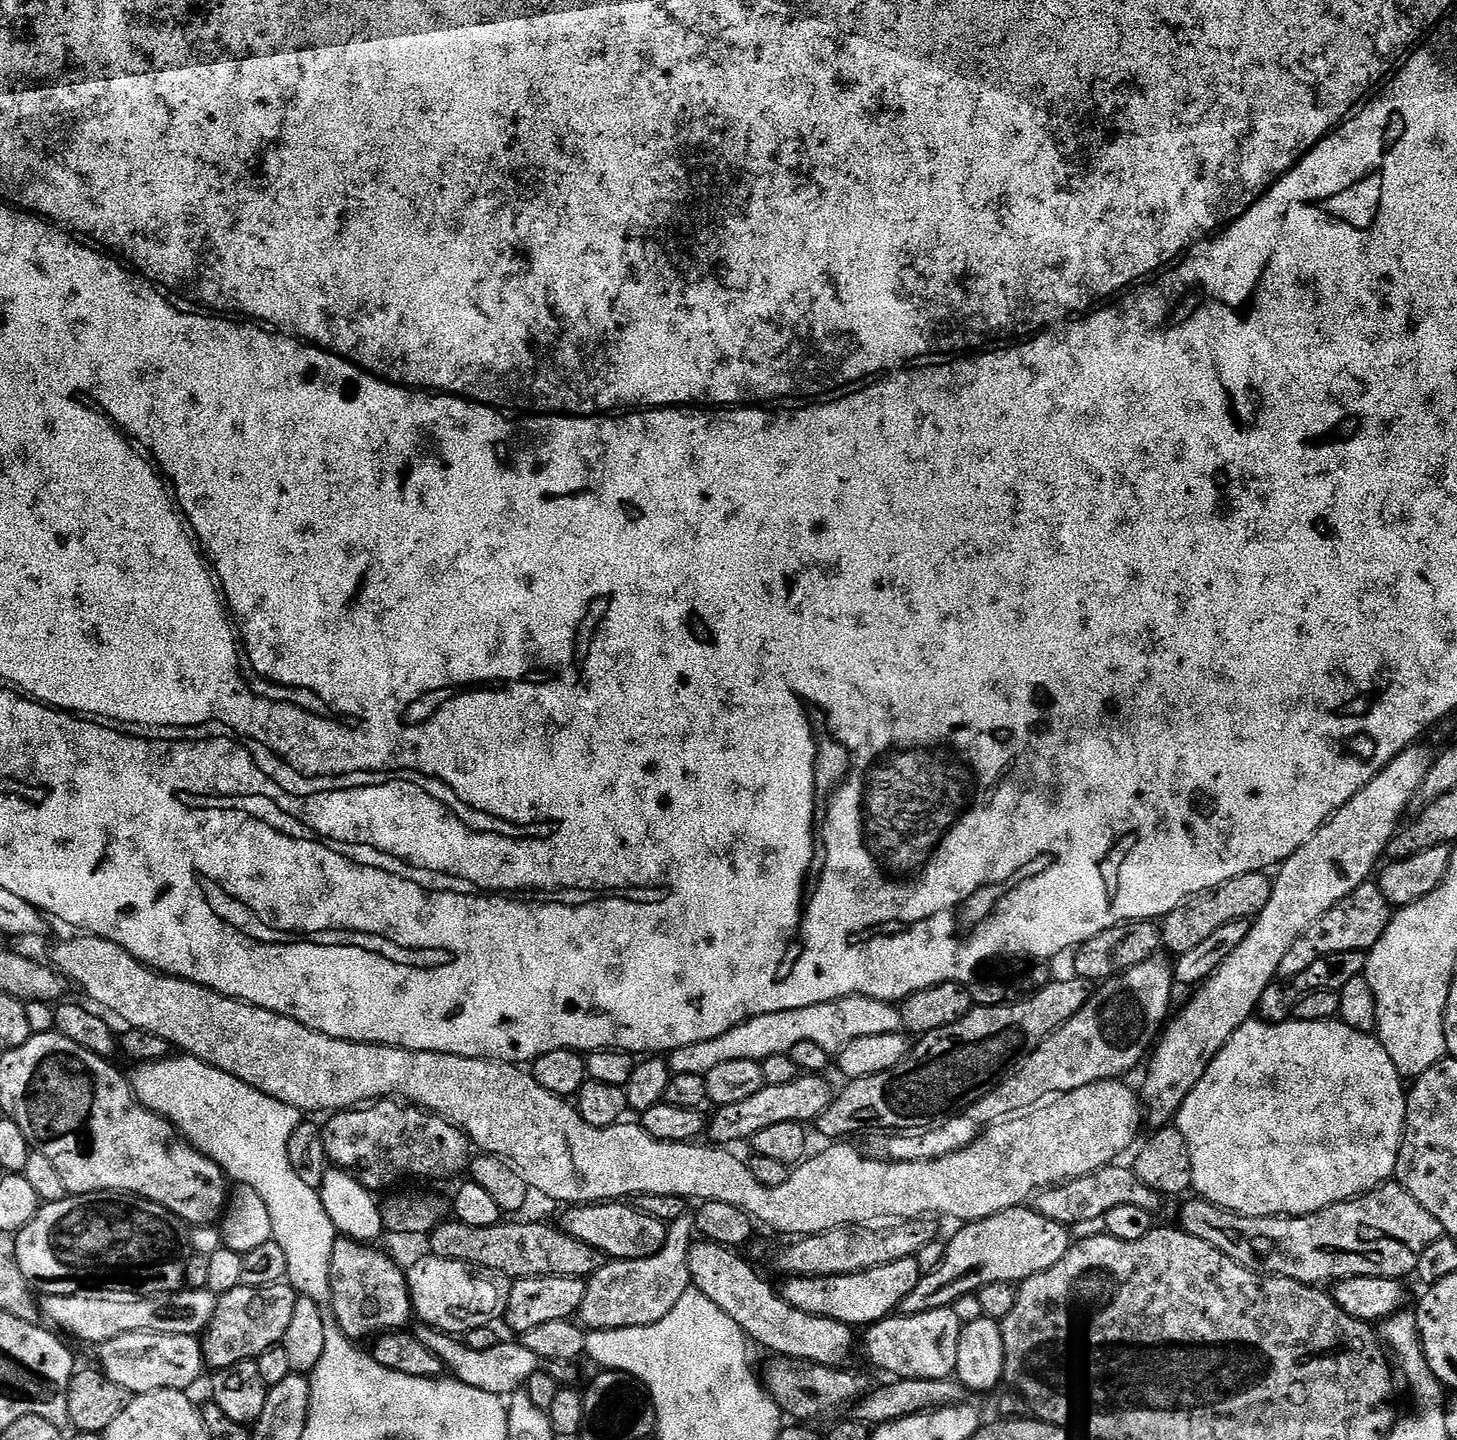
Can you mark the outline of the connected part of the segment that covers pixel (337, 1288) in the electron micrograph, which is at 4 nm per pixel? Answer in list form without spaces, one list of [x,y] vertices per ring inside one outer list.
[[[337,1238],[330,1254],[330,1286],[331,1319],[353,1342],[361,1342],[367,1336],[375,1338],[385,1332],[398,1332],[407,1329],[408,1323],[413,1323],[412,1299],[405,1269],[399,1268],[386,1253],[379,1252],[371,1243]]]

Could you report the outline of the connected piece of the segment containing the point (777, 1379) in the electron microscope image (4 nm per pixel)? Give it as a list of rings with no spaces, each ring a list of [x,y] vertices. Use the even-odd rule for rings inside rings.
[[[772,1358],[762,1372],[762,1383],[769,1396],[775,1400],[785,1417],[793,1416],[796,1422],[816,1422],[819,1416],[835,1408],[855,1405],[857,1400],[867,1396],[874,1387],[874,1381],[864,1372],[848,1372],[844,1368],[827,1368],[821,1364],[809,1364],[807,1360]]]

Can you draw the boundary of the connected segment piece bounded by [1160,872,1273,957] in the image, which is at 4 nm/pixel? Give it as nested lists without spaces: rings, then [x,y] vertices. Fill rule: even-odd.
[[[1251,872],[1238,878],[1230,878],[1230,882],[1222,882],[1207,892],[1199,892],[1192,899],[1185,900],[1168,916],[1163,917],[1160,928],[1163,947],[1169,948],[1173,957],[1178,957],[1194,950],[1194,946],[1206,942],[1206,938],[1210,938],[1214,930],[1222,930],[1222,926],[1235,920],[1247,921],[1249,918],[1255,918],[1264,909],[1266,902],[1270,902],[1272,881],[1271,875]]]

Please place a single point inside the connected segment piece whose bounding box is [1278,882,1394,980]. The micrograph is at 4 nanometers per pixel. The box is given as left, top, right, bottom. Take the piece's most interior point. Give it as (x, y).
(1355, 925)

